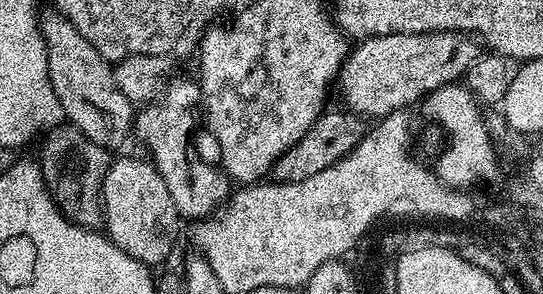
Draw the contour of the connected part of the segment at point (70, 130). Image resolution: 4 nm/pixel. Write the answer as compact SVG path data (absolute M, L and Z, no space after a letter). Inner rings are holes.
M61 123L55 129L47 130L42 140L44 142L40 145L38 160L42 179L46 183L52 202L59 207L66 220L73 221L84 229L96 229L104 219L104 202L100 196L110 164L109 150L86 139L82 131L67 123Z

